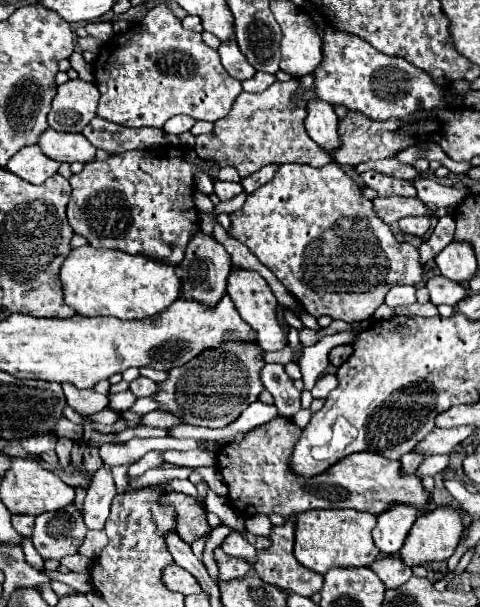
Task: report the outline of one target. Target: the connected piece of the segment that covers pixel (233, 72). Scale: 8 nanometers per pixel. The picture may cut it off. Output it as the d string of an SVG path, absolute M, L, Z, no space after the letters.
M232 38L232 42L222 42L218 48L218 54L222 58L222 66L226 68L226 72L230 76L234 76L236 80L246 80L246 78L252 78L256 74L252 64L246 62L246 58L240 52L234 38Z

